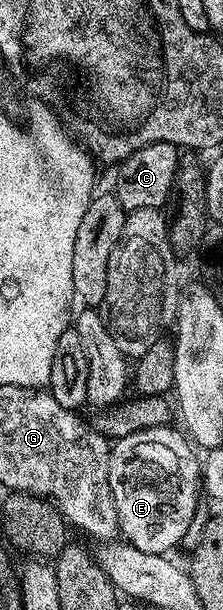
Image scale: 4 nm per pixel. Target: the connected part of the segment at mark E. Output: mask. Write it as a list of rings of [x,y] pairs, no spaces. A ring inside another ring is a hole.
[[[166,426],[163,428],[144,428],[135,434],[127,434],[124,438],[116,441],[112,445],[110,454],[110,486],[111,494],[114,495],[115,509],[118,511],[118,526],[120,528],[120,535],[124,537],[128,543],[136,546],[139,550],[144,552],[159,552],[162,554],[172,553],[172,548],[175,549],[180,545],[181,539],[187,531],[187,526],[191,523],[192,515],[195,514],[196,506],[199,501],[199,495],[203,488],[203,468],[199,463],[198,453],[195,451],[194,445],[180,431],[179,433],[173,429],[173,426]]]

